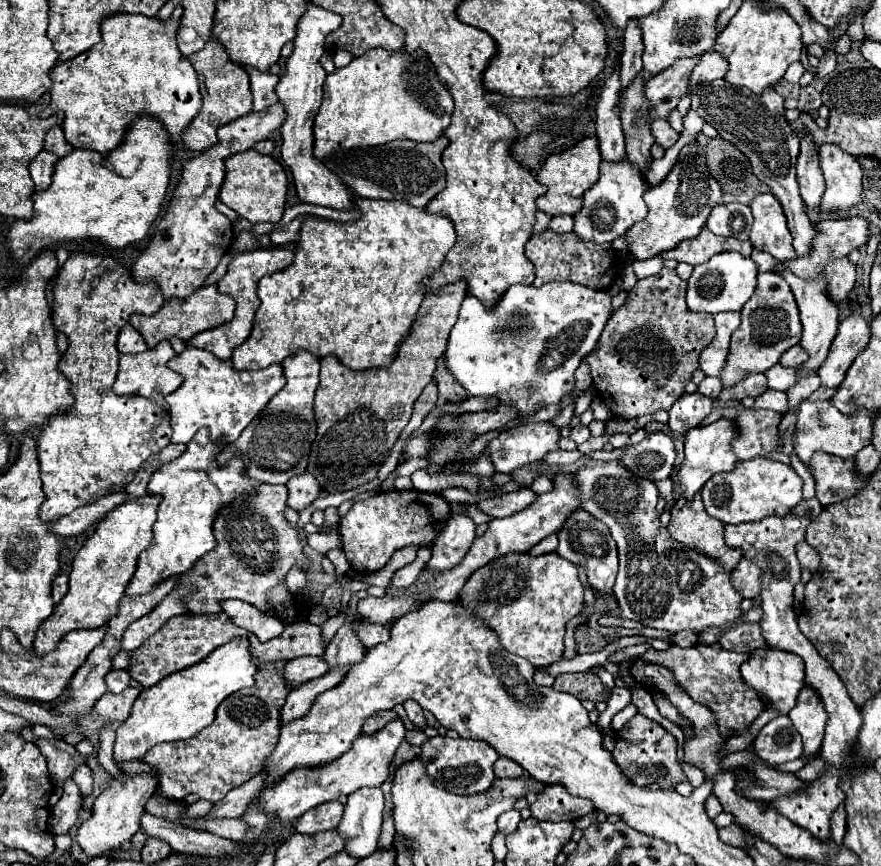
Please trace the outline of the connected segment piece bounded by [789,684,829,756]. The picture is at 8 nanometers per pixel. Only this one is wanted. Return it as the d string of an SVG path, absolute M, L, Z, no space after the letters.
M807 684L801 690L797 706L789 712L789 718L793 726L799 730L799 734L803 736L803 756L819 752L829 716L813 686Z

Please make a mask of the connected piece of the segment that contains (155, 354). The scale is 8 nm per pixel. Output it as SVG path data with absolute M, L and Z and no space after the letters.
M163 340L159 342L155 348L149 348L141 354L125 354L119 358L119 374L117 374L117 380L113 384L113 392L115 394L137 394L137 396L145 396L145 398L151 398L151 400L157 400L157 402L163 402L163 398L171 392L175 392L181 384L183 384L183 378L173 372L167 362L175 356L169 340Z

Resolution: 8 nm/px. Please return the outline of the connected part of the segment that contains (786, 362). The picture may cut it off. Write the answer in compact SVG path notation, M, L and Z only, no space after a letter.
M797 344L797 346L789 348L789 350L781 356L779 364L781 364L781 366L801 366L801 362L805 362L807 358L809 358L807 350L805 350L801 344Z

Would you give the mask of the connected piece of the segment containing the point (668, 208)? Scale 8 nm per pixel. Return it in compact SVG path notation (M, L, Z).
M681 156L679 162L669 172L669 176L661 184L645 192L645 202L649 208L647 218L637 222L637 226L633 226L625 234L629 254L633 256L633 260L641 262L659 256L661 252L669 250L671 246L677 246L687 238L695 238L705 226L705 220L713 210L713 206L721 204L721 188L711 178L709 170L705 170L705 158Z

